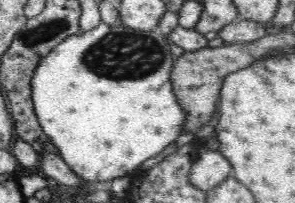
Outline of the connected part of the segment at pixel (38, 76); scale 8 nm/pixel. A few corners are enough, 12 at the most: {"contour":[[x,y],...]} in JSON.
{"contour":[[122,23],[38,57],[42,131],[84,182],[180,136],[162,31]]}

